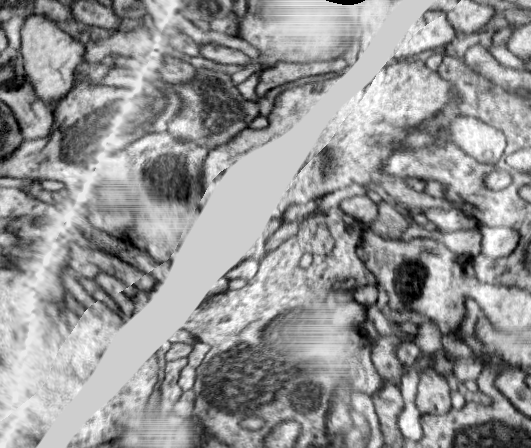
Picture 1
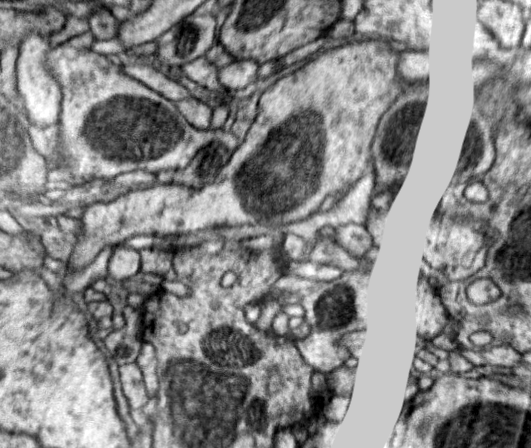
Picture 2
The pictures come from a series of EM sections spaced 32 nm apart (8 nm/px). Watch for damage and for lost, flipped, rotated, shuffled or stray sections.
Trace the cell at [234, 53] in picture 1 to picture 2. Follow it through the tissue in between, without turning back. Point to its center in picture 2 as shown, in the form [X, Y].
[240, 76]

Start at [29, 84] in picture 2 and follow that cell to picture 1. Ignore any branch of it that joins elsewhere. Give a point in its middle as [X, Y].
[50, 57]

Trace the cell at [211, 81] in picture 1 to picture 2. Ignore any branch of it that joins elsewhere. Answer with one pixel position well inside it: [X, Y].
[209, 165]

